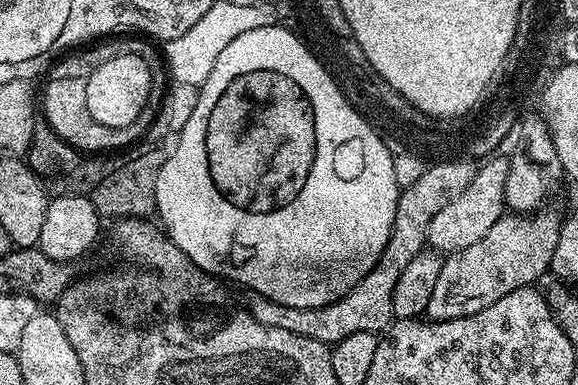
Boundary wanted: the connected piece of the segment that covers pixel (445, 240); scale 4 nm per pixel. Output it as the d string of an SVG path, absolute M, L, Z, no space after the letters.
M492 157L481 162L477 166L474 181L470 181L470 185L466 185L466 189L462 189L462 193L458 193L454 201L438 209L438 214L434 217L434 221L430 221L428 230L427 246L431 250L451 253L467 249L470 245L474 245L474 241L482 241L482 237L486 237L487 231L490 230L490 225L497 223L500 216L505 214L504 194L508 160L504 157L496 158Z

